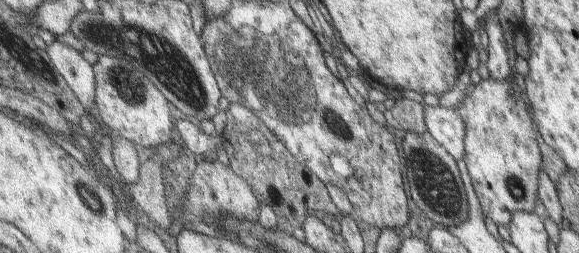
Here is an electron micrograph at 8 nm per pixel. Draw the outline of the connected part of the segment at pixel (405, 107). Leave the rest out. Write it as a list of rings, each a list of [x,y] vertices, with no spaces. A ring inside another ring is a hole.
[[[401,98],[393,108],[384,112],[387,125],[391,128],[403,129],[405,132],[425,133],[426,105],[417,101]]]

